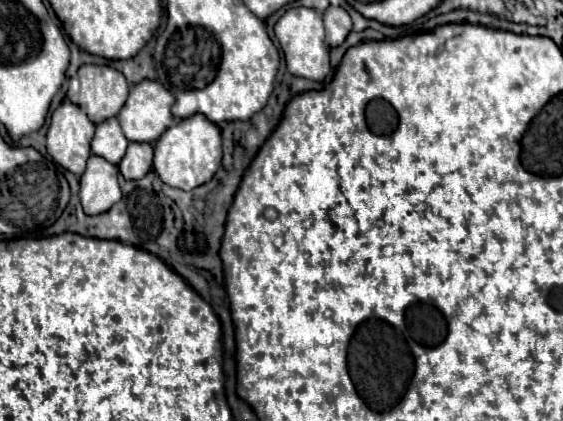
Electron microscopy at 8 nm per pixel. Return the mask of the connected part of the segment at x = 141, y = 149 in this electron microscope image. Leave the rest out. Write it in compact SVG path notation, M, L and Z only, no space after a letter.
M129 143L125 157L119 163L119 171L125 179L141 179L151 171L153 147L149 143Z

